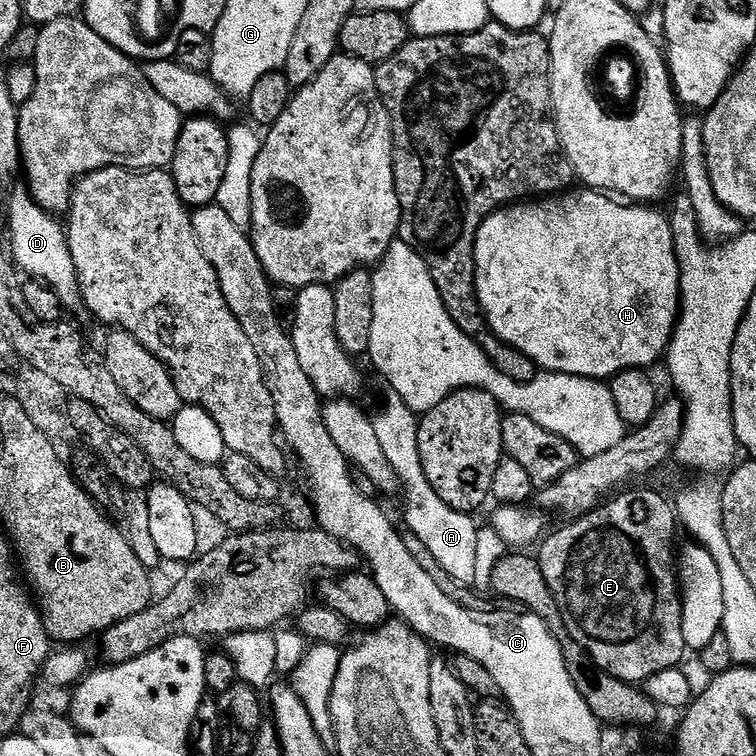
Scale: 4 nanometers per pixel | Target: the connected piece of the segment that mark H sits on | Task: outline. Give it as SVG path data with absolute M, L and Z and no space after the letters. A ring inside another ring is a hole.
M568 190L531 202L517 202L492 212L476 235L476 298L491 335L536 363L537 369L558 374L581 376L591 380L611 381L619 372L631 368L651 369L656 359L668 351L680 310L680 267L676 261L676 241L667 215L640 202L621 202L600 190Z

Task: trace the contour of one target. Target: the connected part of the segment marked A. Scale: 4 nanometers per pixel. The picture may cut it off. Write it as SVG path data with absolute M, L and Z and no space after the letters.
M388 394L384 400L384 409L372 416L372 425L374 426L374 434L378 434L378 443L382 445L382 450L385 451L386 458L390 461L390 466L394 466L394 474L400 478L402 497L404 496L405 502L408 503L407 531L420 539L422 546L426 546L426 550L430 550L430 554L434 554L438 566L447 570L452 578L456 578L462 584L473 585L476 582L476 568L482 563L480 532L476 529L476 524L472 521L473 517L469 513L459 512L446 506L446 502L442 502L442 498L438 498L434 486L430 486L430 482L422 470L422 458L418 454L418 430L420 426L417 413L411 412L402 402L402 398L398 398L395 394Z

